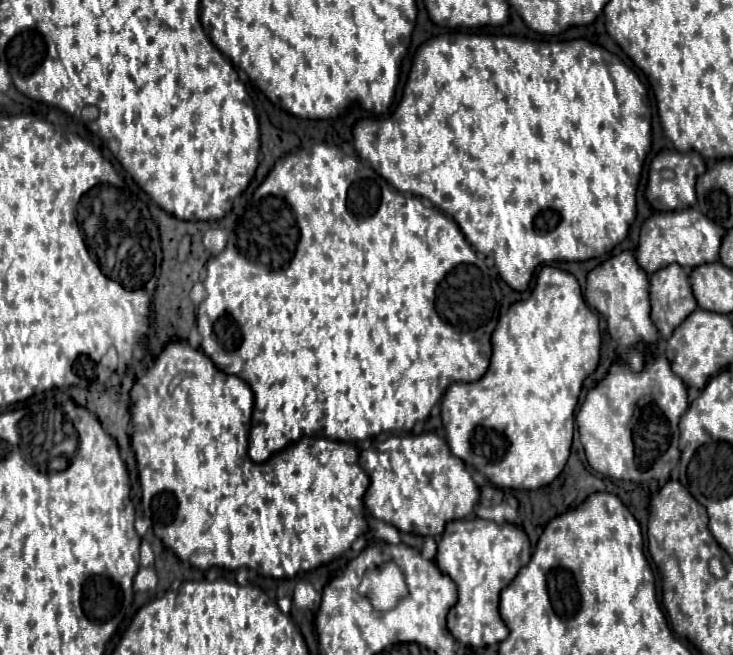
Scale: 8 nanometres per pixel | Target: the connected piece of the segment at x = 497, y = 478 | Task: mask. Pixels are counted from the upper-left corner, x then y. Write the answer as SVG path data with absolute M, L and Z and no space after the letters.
M545 265L531 295L513 303L491 337L493 355L487 373L473 383L453 383L441 401L441 419L451 453L481 471L493 485L507 489L539 489L549 485L565 467L571 451L571 417L583 379L599 363L599 317L587 307L577 279L553 265Z

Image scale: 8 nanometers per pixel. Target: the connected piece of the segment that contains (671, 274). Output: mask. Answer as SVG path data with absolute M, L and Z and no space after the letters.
M673 263L651 277L651 321L661 337L669 337L673 329L697 309L697 301L691 293L687 271Z

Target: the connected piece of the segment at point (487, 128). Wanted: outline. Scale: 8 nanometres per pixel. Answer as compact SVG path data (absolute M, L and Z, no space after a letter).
M454 32L429 39L413 57L401 101L397 109L379 121L357 121L353 125L353 147L359 157L381 173L395 189L429 199L443 213L451 215L475 251L489 255L495 251L493 261L499 275L515 291L525 291L533 277L535 267L553 261L585 261L611 251L627 237L629 225L635 219L635 191L643 169L645 155L651 145L651 111L645 101L647 89L633 69L629 69L617 55L593 45L585 39L573 41L531 41L513 39L507 35L475 35Z

